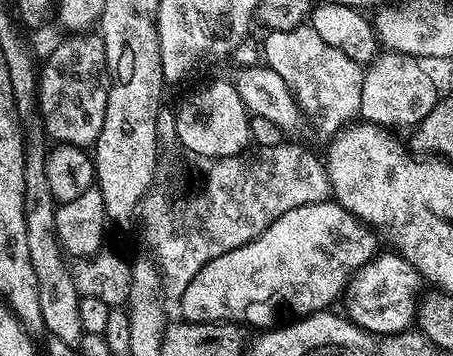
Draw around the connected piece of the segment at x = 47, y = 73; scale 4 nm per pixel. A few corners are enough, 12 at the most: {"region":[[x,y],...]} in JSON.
{"region":[[99,33],[60,42],[39,67],[44,133],[95,147],[106,120]]}

